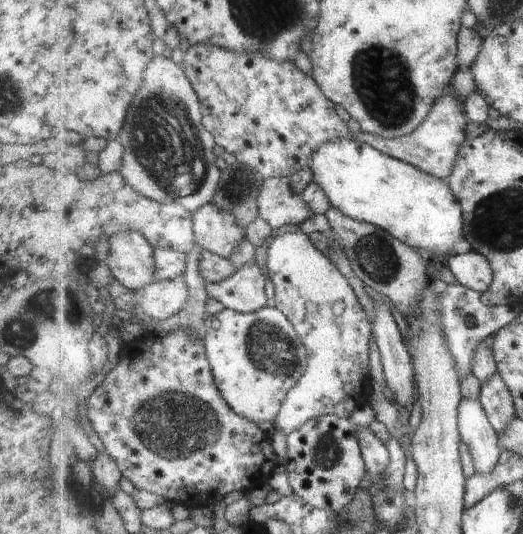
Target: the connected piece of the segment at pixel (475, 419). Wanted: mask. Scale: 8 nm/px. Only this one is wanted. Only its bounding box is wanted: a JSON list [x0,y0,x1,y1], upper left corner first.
[459,396,504,473]

